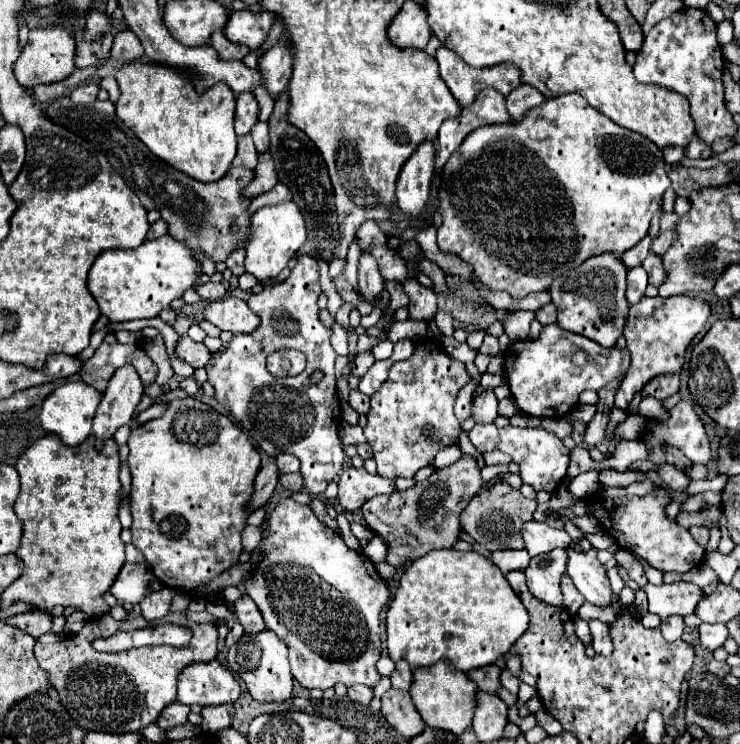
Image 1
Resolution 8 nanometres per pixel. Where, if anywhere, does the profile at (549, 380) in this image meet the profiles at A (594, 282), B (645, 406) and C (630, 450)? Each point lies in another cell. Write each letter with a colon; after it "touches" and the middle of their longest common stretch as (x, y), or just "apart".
A: touches (584, 336)
B: apart
C: apart

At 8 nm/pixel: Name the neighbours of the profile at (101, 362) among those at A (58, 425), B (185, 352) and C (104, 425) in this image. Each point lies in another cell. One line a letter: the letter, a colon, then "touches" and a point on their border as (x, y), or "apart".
A: touches (84, 382)
B: apart
C: touches (135, 369)

